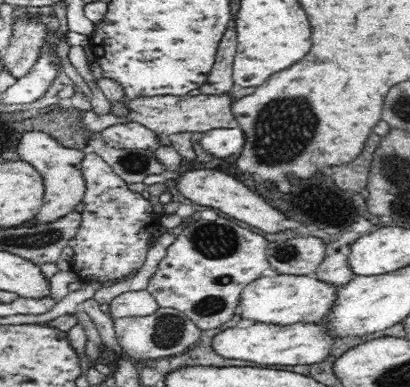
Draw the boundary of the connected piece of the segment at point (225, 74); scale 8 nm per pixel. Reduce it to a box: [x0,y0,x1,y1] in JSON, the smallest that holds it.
[200,29,237,94]

